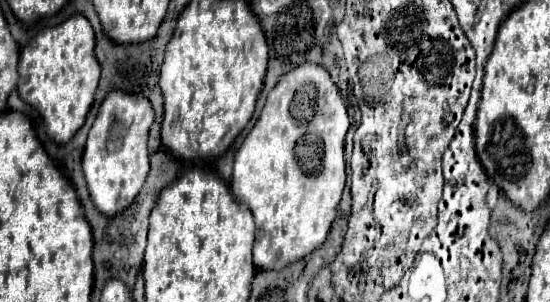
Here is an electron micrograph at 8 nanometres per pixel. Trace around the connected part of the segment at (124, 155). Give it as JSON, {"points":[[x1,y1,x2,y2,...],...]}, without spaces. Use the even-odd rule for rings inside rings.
{"points":[[112,90,106,96,106,102,100,106,100,112,88,134,82,168,94,206,108,218,116,216,120,210,126,210,146,182,150,170,148,132,152,122,154,110,148,98,136,94,122,94,122,90]]}

